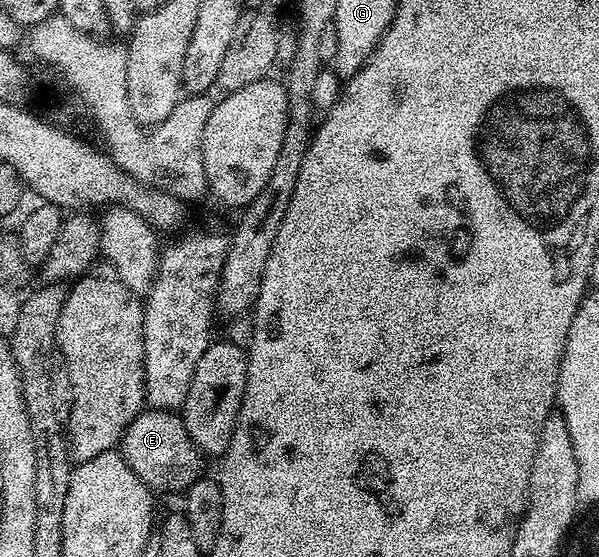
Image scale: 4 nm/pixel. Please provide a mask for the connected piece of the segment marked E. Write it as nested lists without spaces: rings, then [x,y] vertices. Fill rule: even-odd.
[[[148,407],[141,411],[124,433],[122,452],[134,475],[157,494],[183,494],[205,472],[205,458],[190,439],[183,416],[167,409]]]

